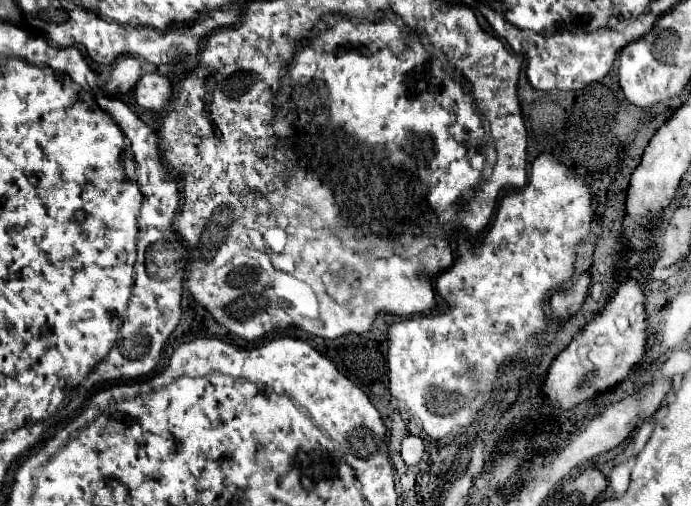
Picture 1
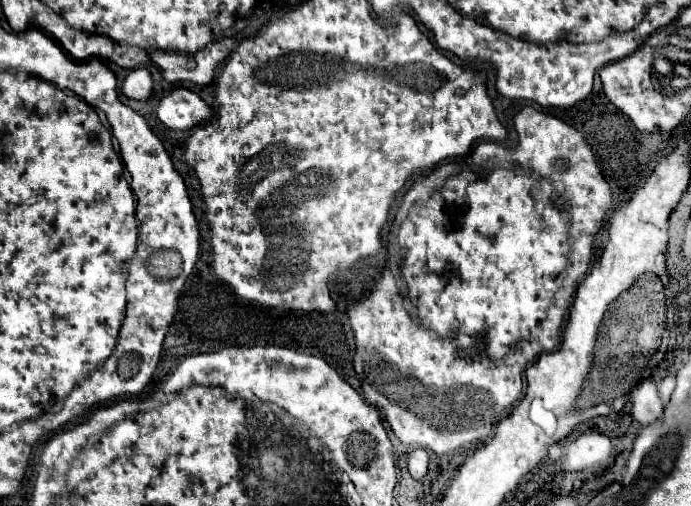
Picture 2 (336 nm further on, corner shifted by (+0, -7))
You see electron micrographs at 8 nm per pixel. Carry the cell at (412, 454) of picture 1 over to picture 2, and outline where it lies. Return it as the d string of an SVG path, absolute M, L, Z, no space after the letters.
M415 448L409 454L409 474L415 480L421 480L427 474L427 466L429 466L429 454L423 448Z

